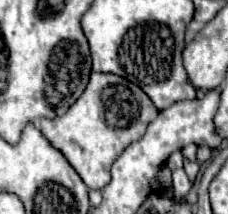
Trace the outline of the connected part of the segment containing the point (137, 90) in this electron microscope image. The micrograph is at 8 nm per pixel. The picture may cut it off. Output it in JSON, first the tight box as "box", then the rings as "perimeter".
{"box":[34,72,158,188],"perimeter":[[[92,72],[82,96],[56,118],[38,118],[34,124],[58,148],[88,188],[104,188],[110,182],[110,166],[126,146],[142,138],[146,126],[158,116],[158,108],[144,90],[116,74]]]}

